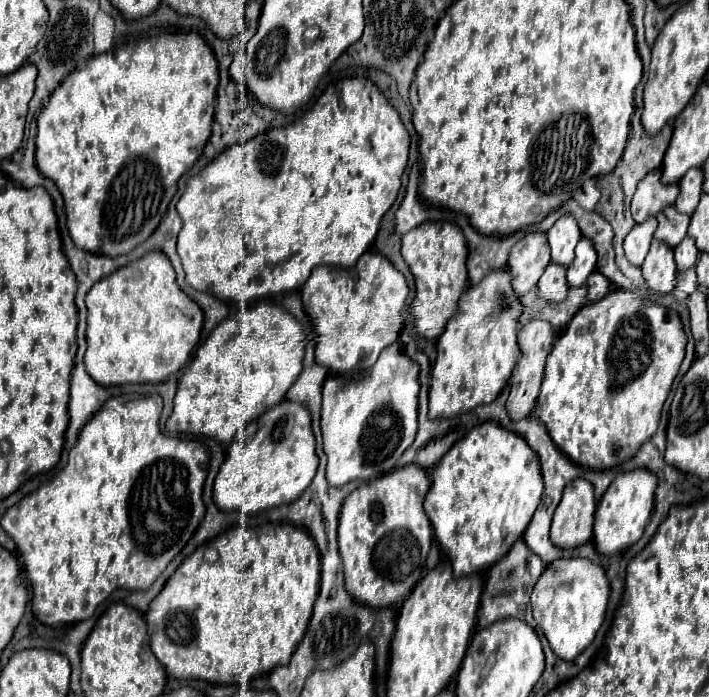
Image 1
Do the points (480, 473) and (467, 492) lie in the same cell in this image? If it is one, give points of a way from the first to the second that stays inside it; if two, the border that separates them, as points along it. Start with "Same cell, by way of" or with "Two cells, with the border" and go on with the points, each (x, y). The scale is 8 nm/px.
Same cell, by way of (475, 481), (475, 489)

